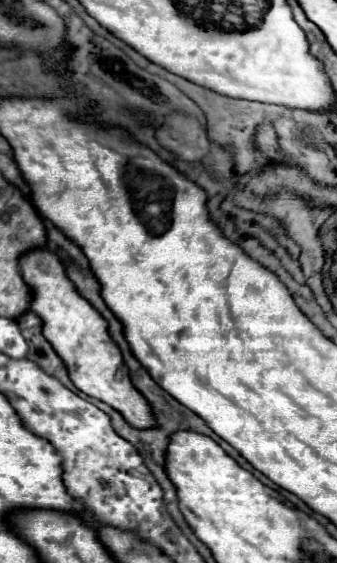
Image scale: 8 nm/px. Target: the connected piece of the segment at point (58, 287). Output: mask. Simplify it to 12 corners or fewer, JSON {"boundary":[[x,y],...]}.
{"boundary":[[48,249],[20,259],[30,309],[82,393],[132,427],[154,411],[106,319]]}

